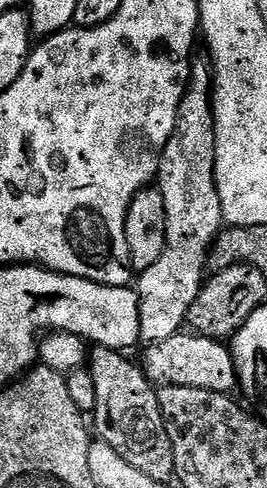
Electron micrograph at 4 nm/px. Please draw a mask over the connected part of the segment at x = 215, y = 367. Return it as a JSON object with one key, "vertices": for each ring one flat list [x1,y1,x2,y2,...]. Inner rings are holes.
{"vertices":[[182,331,155,343,144,350,145,377,154,387,199,387,203,391,215,391,226,395,238,388,237,368,230,346,216,337,201,337,192,331]]}

